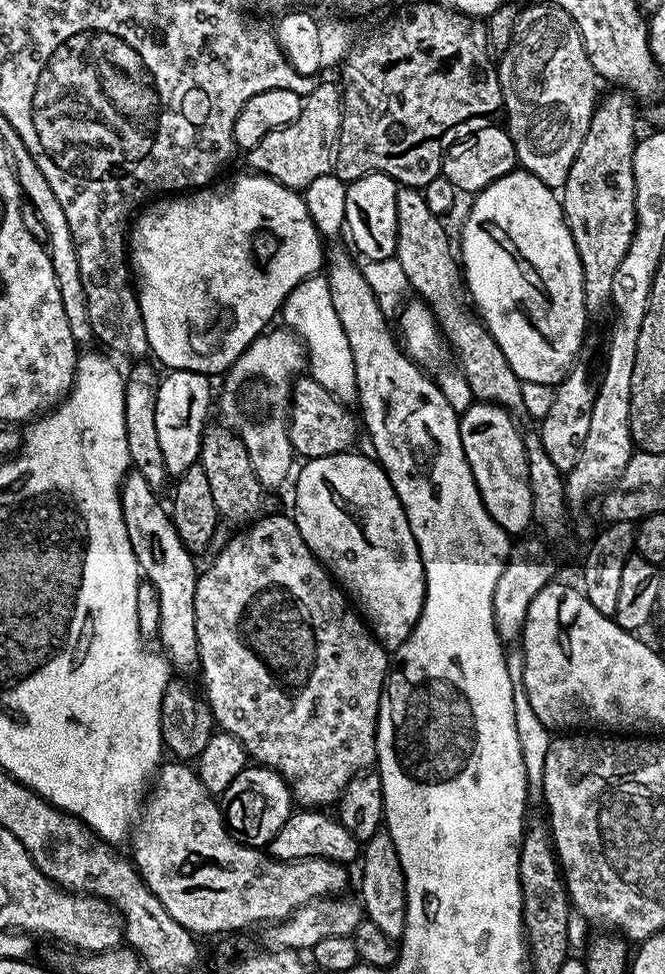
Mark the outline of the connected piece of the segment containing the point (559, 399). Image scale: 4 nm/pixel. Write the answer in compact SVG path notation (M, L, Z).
M591 347L581 348L579 357L567 376L555 385L554 403L550 405L550 411L544 420L539 421L538 431L540 441L546 450L550 462L558 468L561 474L572 471L572 467L578 462L582 450L586 446L586 434L590 431L590 414L594 410L594 398L596 396L594 378L592 380L588 370L588 363L592 360Z

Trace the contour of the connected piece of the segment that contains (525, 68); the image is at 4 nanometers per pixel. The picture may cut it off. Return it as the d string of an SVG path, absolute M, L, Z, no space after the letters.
M551 2L532 4L529 8L521 7L520 17L514 26L514 38L499 57L498 71L504 95L502 108L504 112L508 111L506 130L514 142L519 167L534 174L546 187L563 189L570 174L570 166L578 154L578 146L582 146L582 138L586 138L592 111L598 103L598 77L590 66L580 31L576 29L576 23L572 21L570 14Z

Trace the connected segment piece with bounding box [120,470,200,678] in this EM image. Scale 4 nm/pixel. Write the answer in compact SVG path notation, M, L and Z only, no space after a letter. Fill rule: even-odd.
M135 470L129 471L128 475L124 478L124 483L120 490L120 505L124 507L124 521L126 522L126 534L130 538L130 546L134 550L134 558L138 562L143 579L149 580L152 585L158 590L158 610L160 611L160 631L158 633L158 639L164 649L162 649L163 655L166 657L171 671L179 674L181 677L191 677L191 672L194 673L200 666L200 655L198 654L198 638L196 637L196 615L194 614L194 594L196 593L196 581L198 579L198 567L194 561L193 553L189 552L185 548L182 538L178 538L178 530L172 524L172 517L169 509L160 505L161 497L154 490L150 490L150 485L146 483L146 478L142 478L142 474L138 474Z

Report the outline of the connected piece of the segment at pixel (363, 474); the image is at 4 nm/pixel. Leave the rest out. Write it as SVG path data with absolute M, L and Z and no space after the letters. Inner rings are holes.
M349 450L330 454L326 458L304 460L294 476L294 519L306 546L310 546L312 553L328 569L336 583L351 597L376 639L385 648L395 650L402 646L402 642L406 642L406 638L410 638L422 614L424 563L420 557L420 547L416 545L404 507L390 478L379 463L371 455L368 456L359 456L356 450Z

